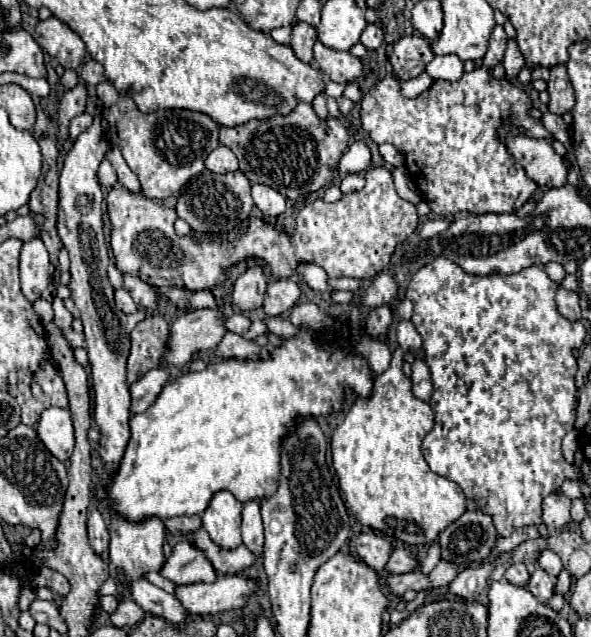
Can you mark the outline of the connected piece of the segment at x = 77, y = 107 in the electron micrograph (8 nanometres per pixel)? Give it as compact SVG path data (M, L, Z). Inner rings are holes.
M75 85L73 89L65 91L61 103L59 103L59 113L57 113L57 119L59 119L59 137L63 141L69 139L69 123L73 117L81 115L85 111L85 103L87 103L87 87L85 85Z

